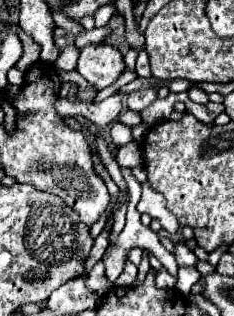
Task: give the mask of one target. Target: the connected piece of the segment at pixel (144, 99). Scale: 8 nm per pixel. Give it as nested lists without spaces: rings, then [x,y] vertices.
[[[140,89],[140,91],[132,91],[126,99],[126,105],[128,109],[132,111],[142,111],[146,109],[150,103],[154,103],[158,99],[156,95],[156,89]]]

